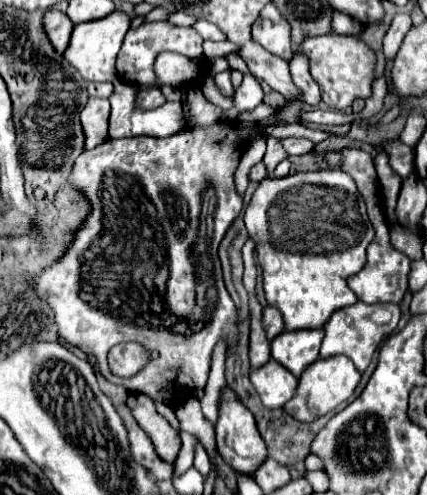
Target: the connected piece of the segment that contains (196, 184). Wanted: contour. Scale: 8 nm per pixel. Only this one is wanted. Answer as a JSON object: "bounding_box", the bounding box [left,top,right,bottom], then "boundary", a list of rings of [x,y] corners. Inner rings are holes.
{"bounding_box":[33,85,243,405],"boundary":[[[189,85],[181,91],[185,121],[195,127],[183,127],[165,139],[107,139],[105,143],[85,151],[79,157],[75,163],[75,173],[71,173],[71,185],[89,197],[93,211],[77,231],[65,257],[45,269],[43,275],[35,277],[33,281],[39,297],[51,305],[59,325],[59,335],[69,345],[81,349],[87,355],[93,355],[97,359],[99,371],[103,377],[107,377],[107,381],[123,385],[129,393],[143,393],[163,405],[181,399],[181,395],[187,391],[205,387],[213,349],[219,339],[225,339],[227,353],[239,343],[237,307],[225,289],[217,247],[233,219],[243,209],[243,195],[237,193],[233,181],[243,153],[241,139],[237,135],[235,123],[219,121],[223,111],[209,103],[199,87]],[[127,339],[139,339],[137,343],[145,345],[147,349],[157,349],[161,355],[161,359],[153,361],[153,365],[147,365],[131,379],[115,377],[107,367],[107,351],[111,345],[123,343]]]}

